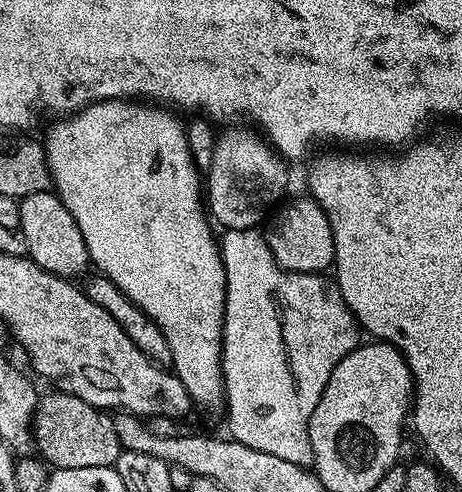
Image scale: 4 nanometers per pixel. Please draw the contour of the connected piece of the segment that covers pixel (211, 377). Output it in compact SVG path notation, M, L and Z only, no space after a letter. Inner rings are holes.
M136 99L100 100L53 122L57 124L50 126L43 147L53 188L63 206L71 210L71 218L87 242L92 267L115 282L163 330L163 338L171 346L171 368L179 382L194 405L213 408L225 404L225 380L221 377L225 271L203 199L203 176L189 149L186 125L176 115L180 116L168 107Z

